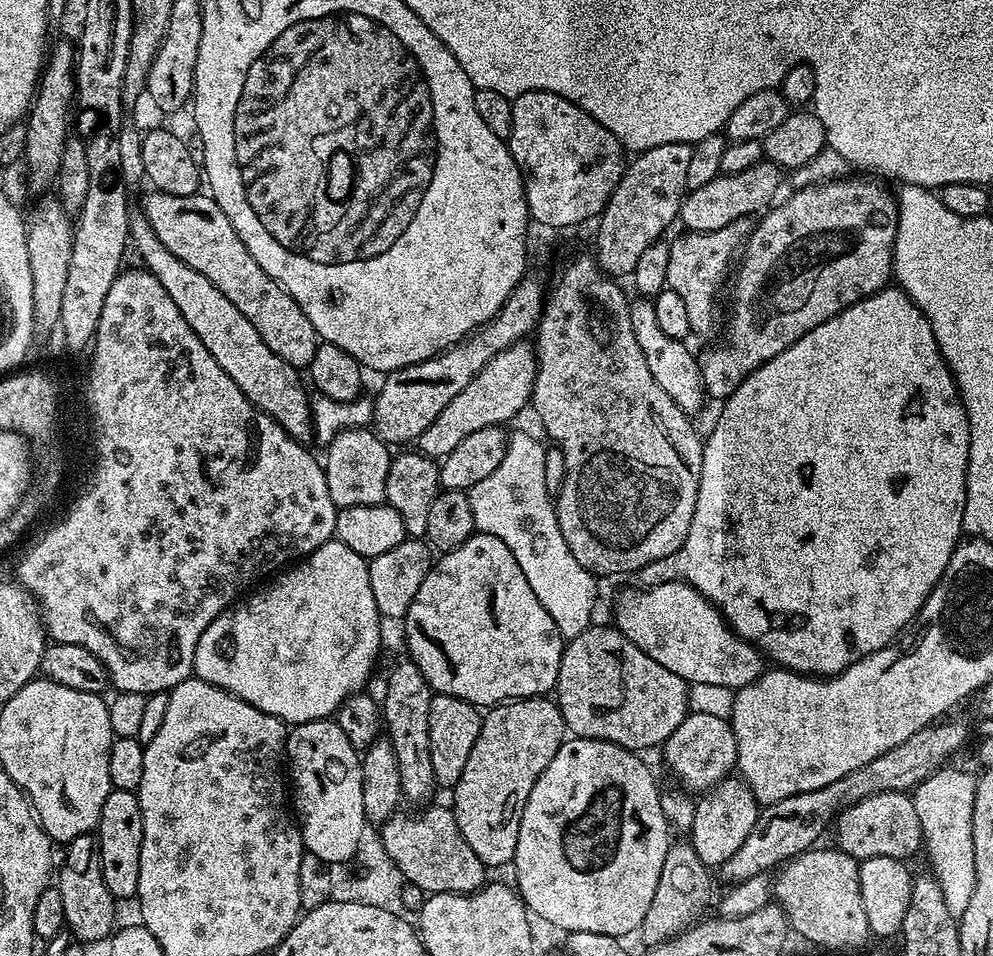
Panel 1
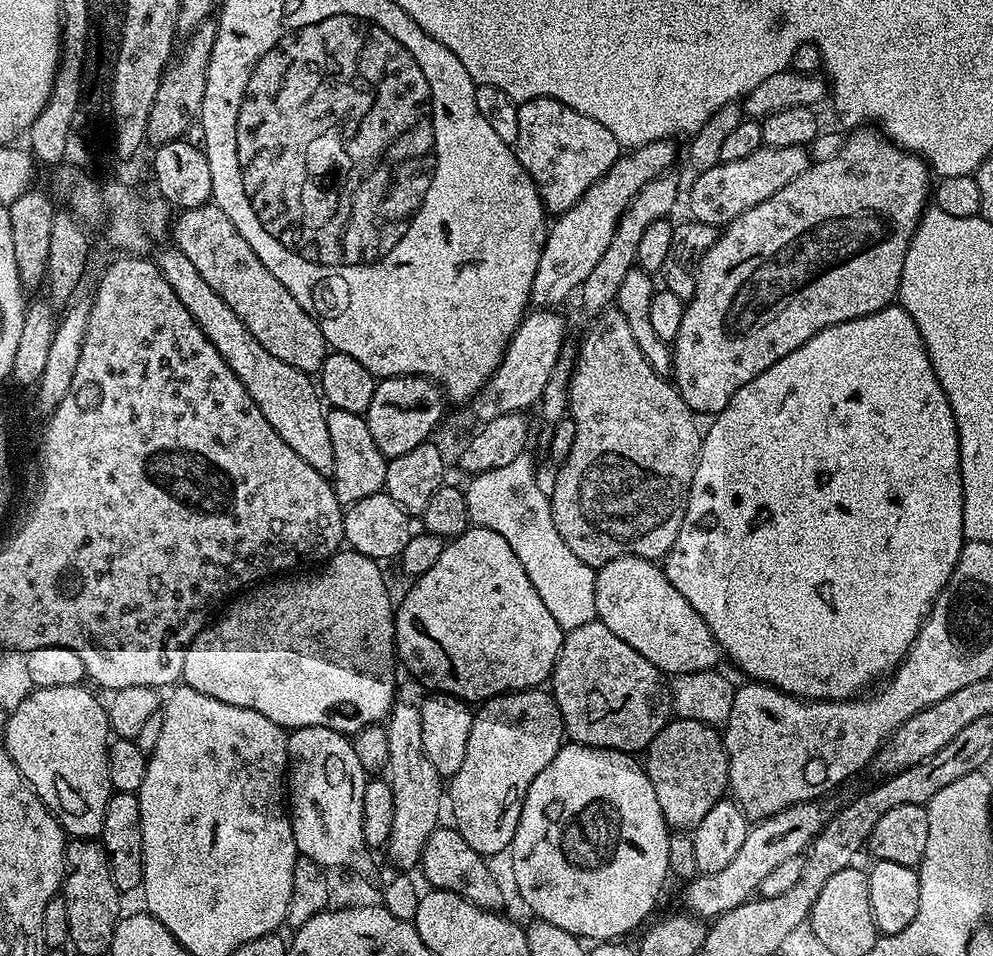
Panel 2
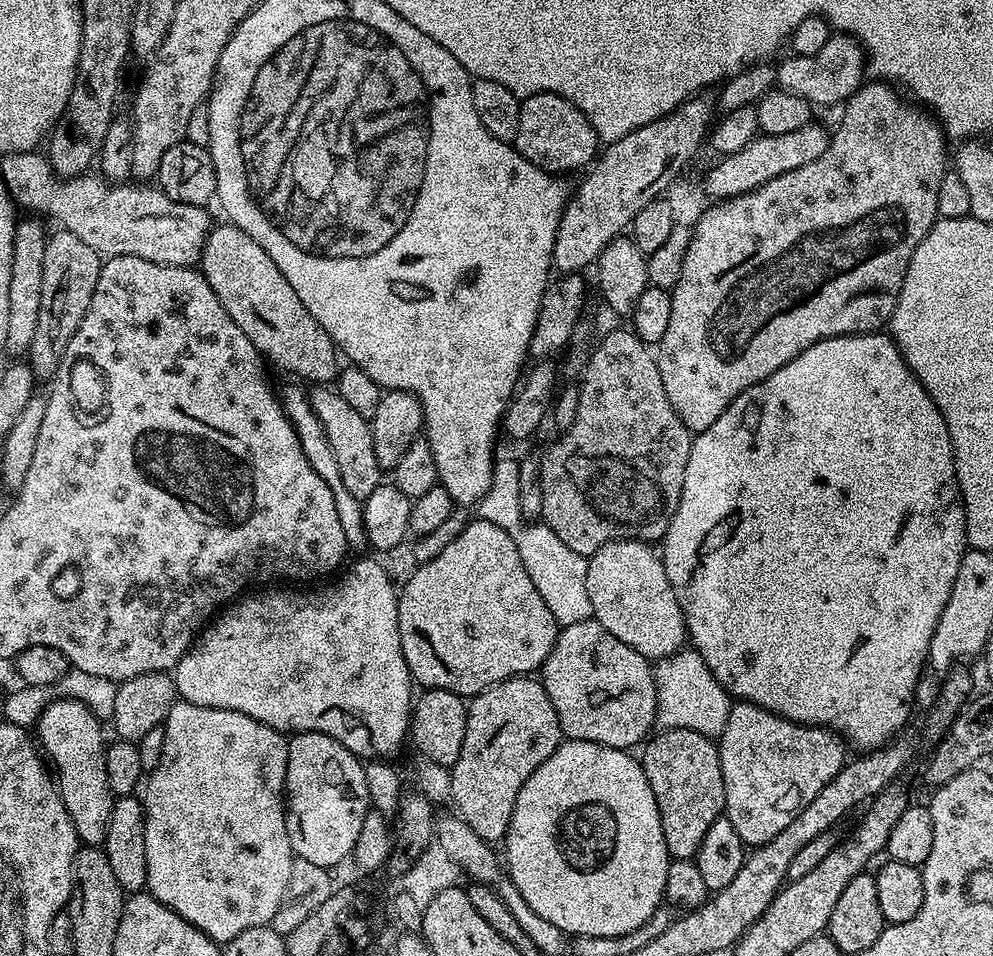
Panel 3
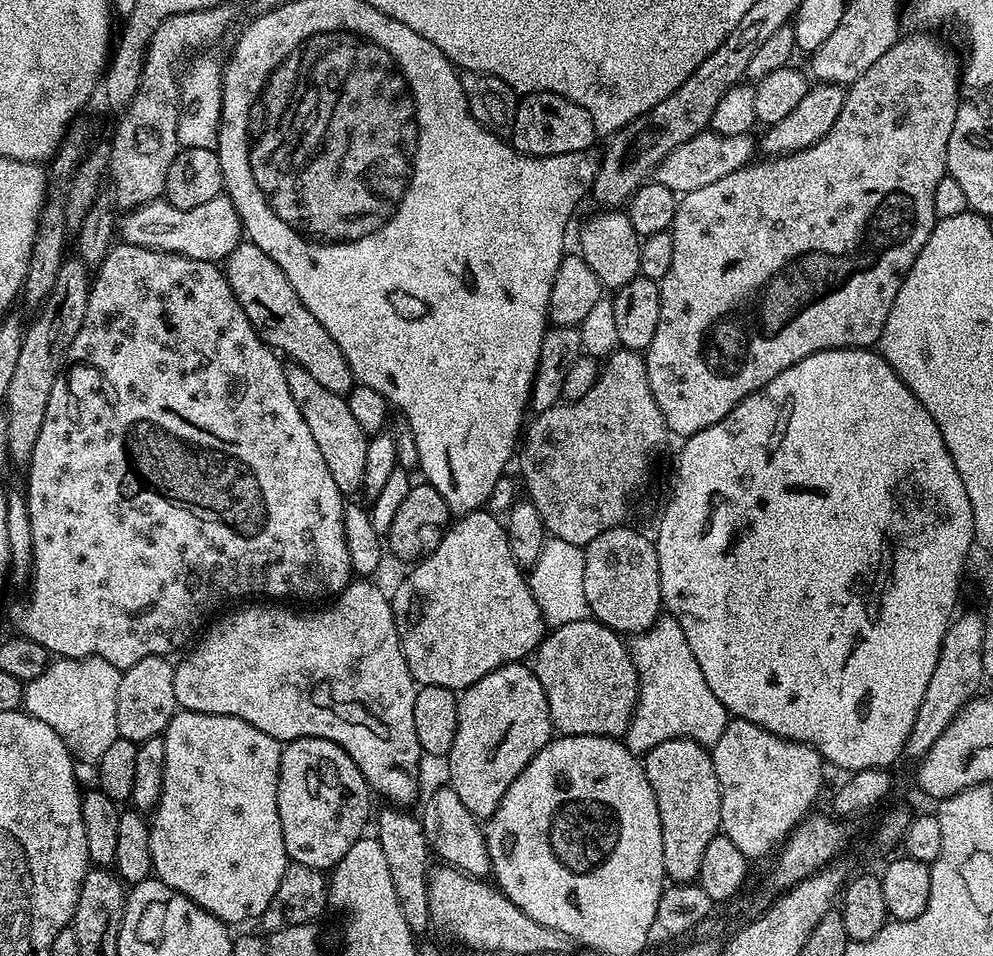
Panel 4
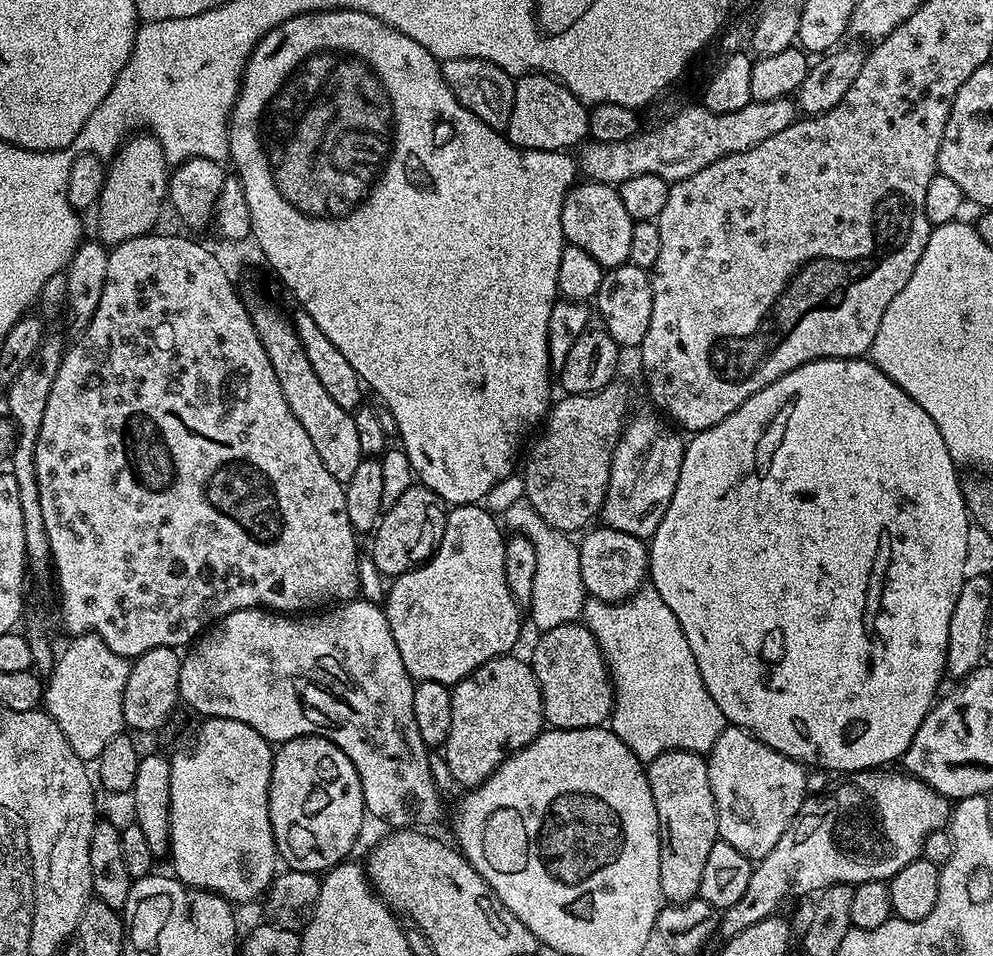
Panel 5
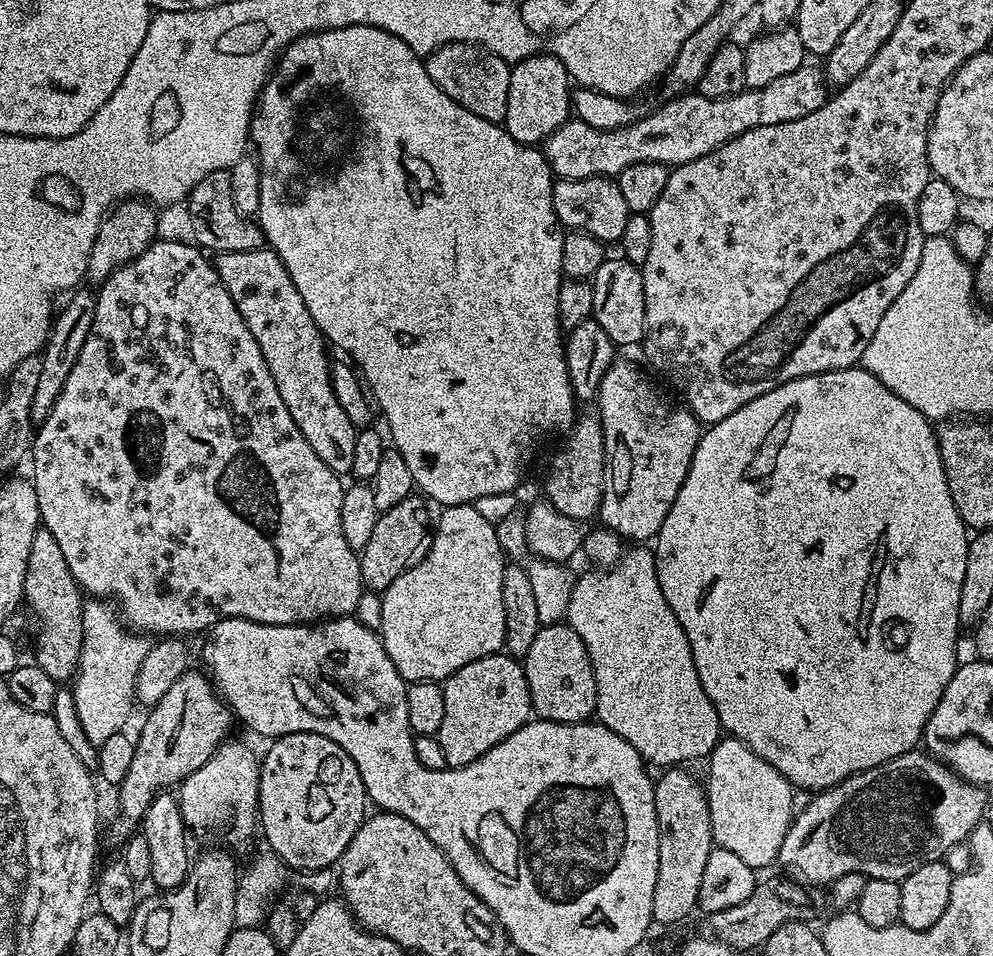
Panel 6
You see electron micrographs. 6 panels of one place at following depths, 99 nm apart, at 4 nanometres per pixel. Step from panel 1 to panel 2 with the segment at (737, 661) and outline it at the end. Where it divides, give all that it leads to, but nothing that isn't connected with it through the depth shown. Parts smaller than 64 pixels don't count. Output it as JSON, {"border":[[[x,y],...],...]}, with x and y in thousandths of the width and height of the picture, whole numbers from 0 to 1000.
{"border":[[[627,582],[610,588],[600,595],[598,609],[598,634],[600,647],[610,654],[626,672],[638,676],[651,692],[655,692],[663,702],[680,709],[689,703],[711,703],[722,698],[727,690],[725,673],[719,667],[715,655],[675,613],[668,593],[664,589]]]}

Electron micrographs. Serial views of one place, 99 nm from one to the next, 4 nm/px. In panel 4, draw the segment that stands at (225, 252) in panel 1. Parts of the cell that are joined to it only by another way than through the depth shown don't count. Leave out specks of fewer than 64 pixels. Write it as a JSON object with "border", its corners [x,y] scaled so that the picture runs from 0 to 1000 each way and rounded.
{"border":[[[244,253],[232,265],[225,281],[236,312],[267,360],[274,361],[287,373],[290,371],[293,380],[304,383],[304,387],[309,387],[323,404],[328,404],[328,408],[349,415],[350,409],[356,405],[356,394],[340,358],[336,358],[336,354],[328,349],[324,337],[308,324],[304,312],[300,312],[288,287],[284,287],[280,274],[253,253]]]}

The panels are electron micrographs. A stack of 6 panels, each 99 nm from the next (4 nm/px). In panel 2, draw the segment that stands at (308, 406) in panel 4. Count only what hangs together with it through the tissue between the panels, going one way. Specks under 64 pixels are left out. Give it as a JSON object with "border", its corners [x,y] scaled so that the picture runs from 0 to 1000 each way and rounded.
{"border":[[[334,427],[329,432],[328,444],[332,450],[333,465],[336,467],[336,485],[332,502],[343,528],[365,525],[365,521],[373,521],[373,517],[386,515],[391,481],[381,471],[381,467],[377,467],[377,457],[373,454],[370,438],[361,433],[352,433],[352,429]]]}

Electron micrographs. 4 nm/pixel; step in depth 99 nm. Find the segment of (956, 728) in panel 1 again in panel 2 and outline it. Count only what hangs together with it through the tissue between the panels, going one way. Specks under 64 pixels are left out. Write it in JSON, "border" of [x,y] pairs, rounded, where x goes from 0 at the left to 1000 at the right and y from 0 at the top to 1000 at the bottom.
{"border":[[[813,837],[810,841],[801,841],[783,851],[771,855],[770,858],[758,861],[751,872],[751,881],[747,881],[743,893],[739,893],[739,899],[734,902],[730,909],[722,912],[706,912],[692,922],[690,929],[693,930],[689,933],[689,946],[693,950],[689,950],[700,959],[720,960],[747,948],[752,941],[758,940],[762,936],[767,918],[771,918],[771,914],[778,912],[785,903],[813,892],[818,878],[826,871],[828,864],[832,864],[832,860],[840,848],[839,842],[830,840],[834,839],[823,840],[820,837]]]}

